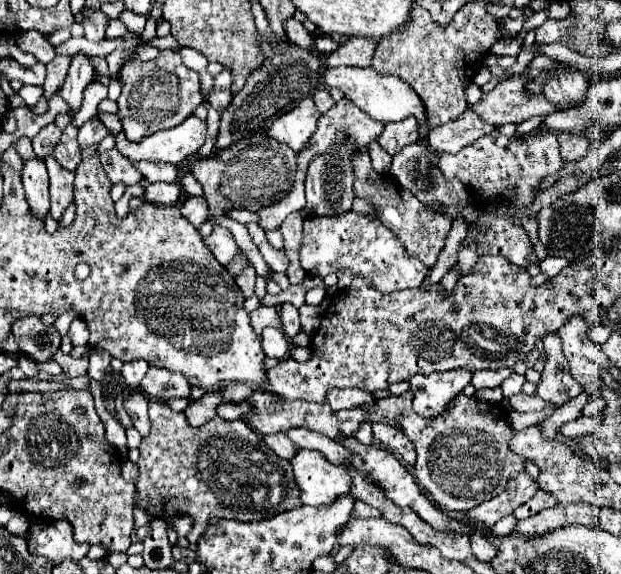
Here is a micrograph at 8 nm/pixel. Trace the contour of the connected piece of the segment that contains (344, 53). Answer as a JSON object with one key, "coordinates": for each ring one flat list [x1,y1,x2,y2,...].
{"coordinates":[[350,38,344,44,340,44,334,52,328,54,326,66,328,68,336,68,336,66,368,68,372,62,374,50,376,50,374,38]]}

